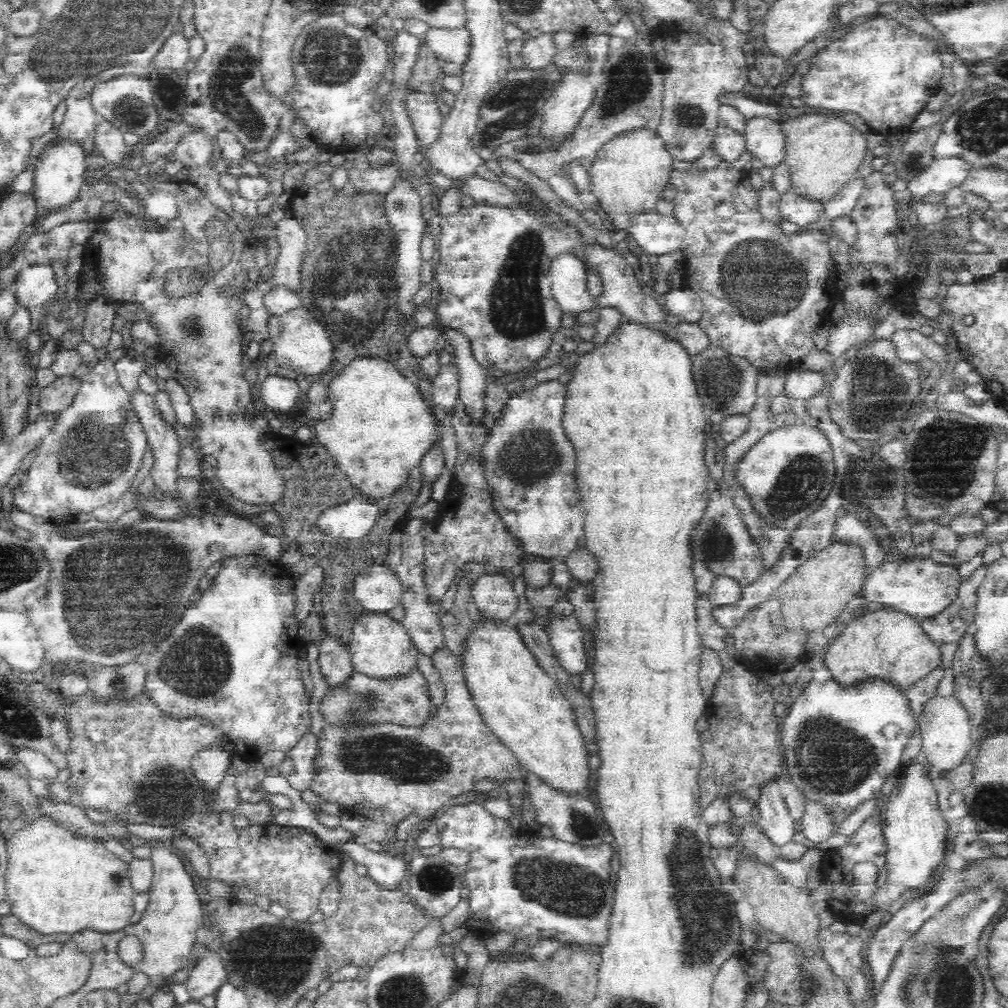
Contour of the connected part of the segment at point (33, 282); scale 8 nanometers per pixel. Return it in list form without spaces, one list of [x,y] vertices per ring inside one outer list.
[[[34,266],[20,271],[14,285],[16,301],[24,309],[41,311],[56,297],[58,286],[52,266]]]

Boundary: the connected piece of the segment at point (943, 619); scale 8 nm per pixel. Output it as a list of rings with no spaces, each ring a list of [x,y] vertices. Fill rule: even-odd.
[[[986,566],[976,569],[964,582],[957,586],[956,598],[946,611],[936,616],[919,620],[926,636],[936,645],[957,642],[966,629],[974,629],[973,616],[977,586],[982,582]]]

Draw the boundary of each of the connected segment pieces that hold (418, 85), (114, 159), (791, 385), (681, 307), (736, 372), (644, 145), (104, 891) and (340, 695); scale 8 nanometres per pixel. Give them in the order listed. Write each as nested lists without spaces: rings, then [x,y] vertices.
[[[424,43],[407,82],[408,94],[414,94],[414,92],[432,93],[432,84],[442,75],[442,69],[437,60],[435,54]]]
[[[99,121],[90,143],[99,149],[99,154],[110,164],[118,164],[128,156],[124,151],[126,147],[122,135],[123,133],[111,124]]]
[[[792,368],[785,374],[782,385],[783,396],[788,400],[810,399],[820,392],[824,384],[824,370],[814,372],[810,370]]]
[[[691,289],[669,291],[661,298],[669,313],[681,322],[698,323],[703,308],[700,296]]]
[[[713,347],[703,349],[699,353],[690,353],[691,377],[693,378],[697,396],[704,406],[705,418],[722,412],[724,416],[748,415],[753,412],[758,401],[758,378],[761,371],[754,367],[746,357],[732,356],[725,348]]]
[[[636,130],[616,136],[588,162],[590,191],[598,199],[602,210],[608,214],[610,226],[628,231],[633,219],[652,212],[669,186],[674,169],[674,157],[654,130]]]
[[[38,816],[36,820],[25,821],[20,828],[14,828],[8,835],[7,841],[8,866],[5,881],[5,901],[10,906],[11,913],[26,926],[32,930],[39,932],[44,936],[52,936],[52,934],[76,934],[82,931],[94,931],[98,933],[113,933],[118,929],[124,928],[130,924],[129,920],[133,914],[133,898],[135,891],[131,886],[131,879],[128,875],[127,862],[121,860],[118,855],[111,853],[104,846],[104,841],[98,838],[80,836],[70,832],[69,829],[62,828],[50,816]]]
[[[414,670],[410,676],[400,680],[370,680],[366,676],[354,674],[350,683],[333,696],[324,696],[320,712],[334,723],[342,723],[347,716],[362,723],[394,723],[403,727],[420,727],[430,719],[431,698],[428,683],[420,672]]]

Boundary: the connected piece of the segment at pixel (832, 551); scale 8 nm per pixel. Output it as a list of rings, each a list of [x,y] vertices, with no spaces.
[[[835,541],[827,548],[818,549],[802,561],[776,589],[775,597],[782,607],[784,624],[792,629],[822,631],[846,611],[846,604],[858,596],[863,585],[866,559],[862,549],[848,542]]]

